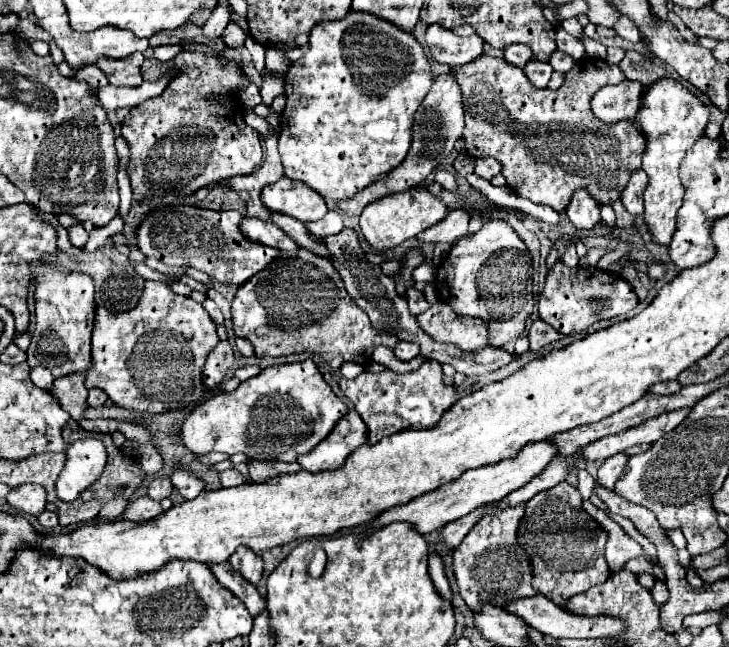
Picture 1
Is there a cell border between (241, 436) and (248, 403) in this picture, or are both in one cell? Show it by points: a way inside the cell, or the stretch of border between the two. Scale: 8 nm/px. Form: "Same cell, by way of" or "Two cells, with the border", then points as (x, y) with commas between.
Same cell, by way of (240, 404)

